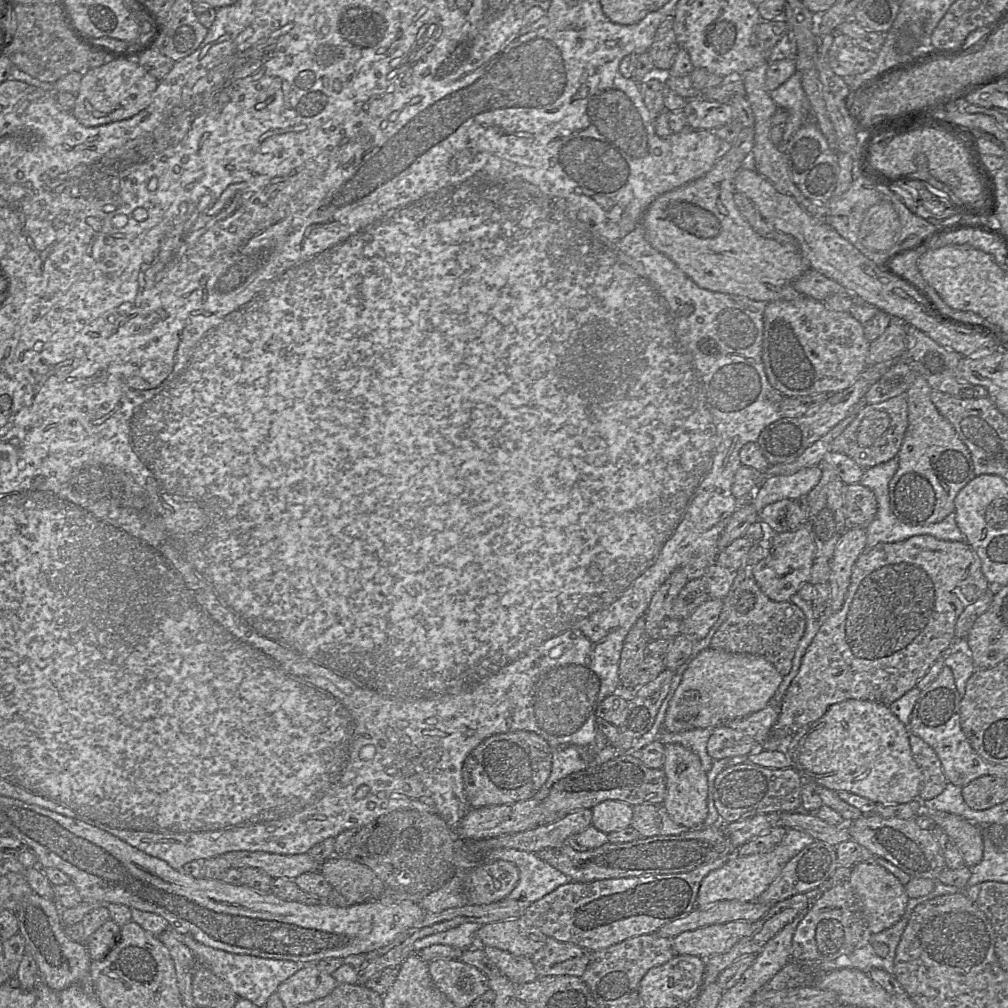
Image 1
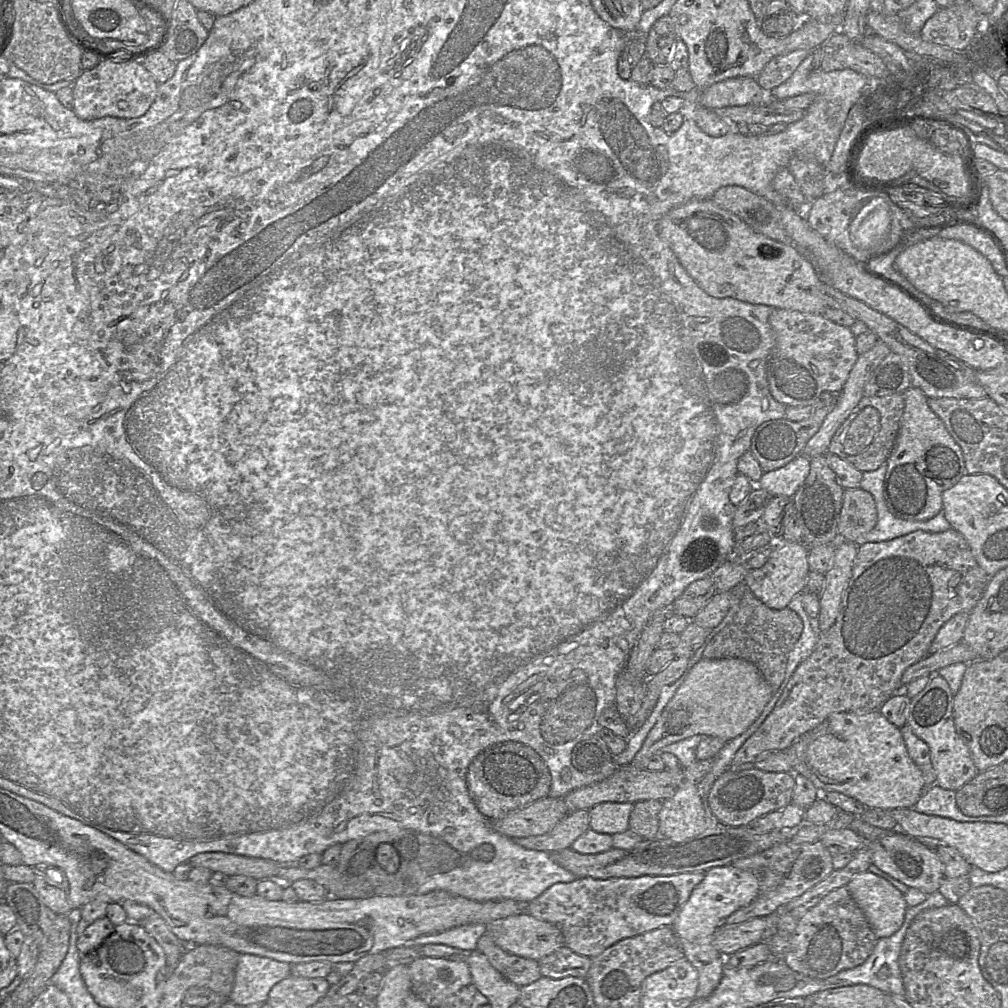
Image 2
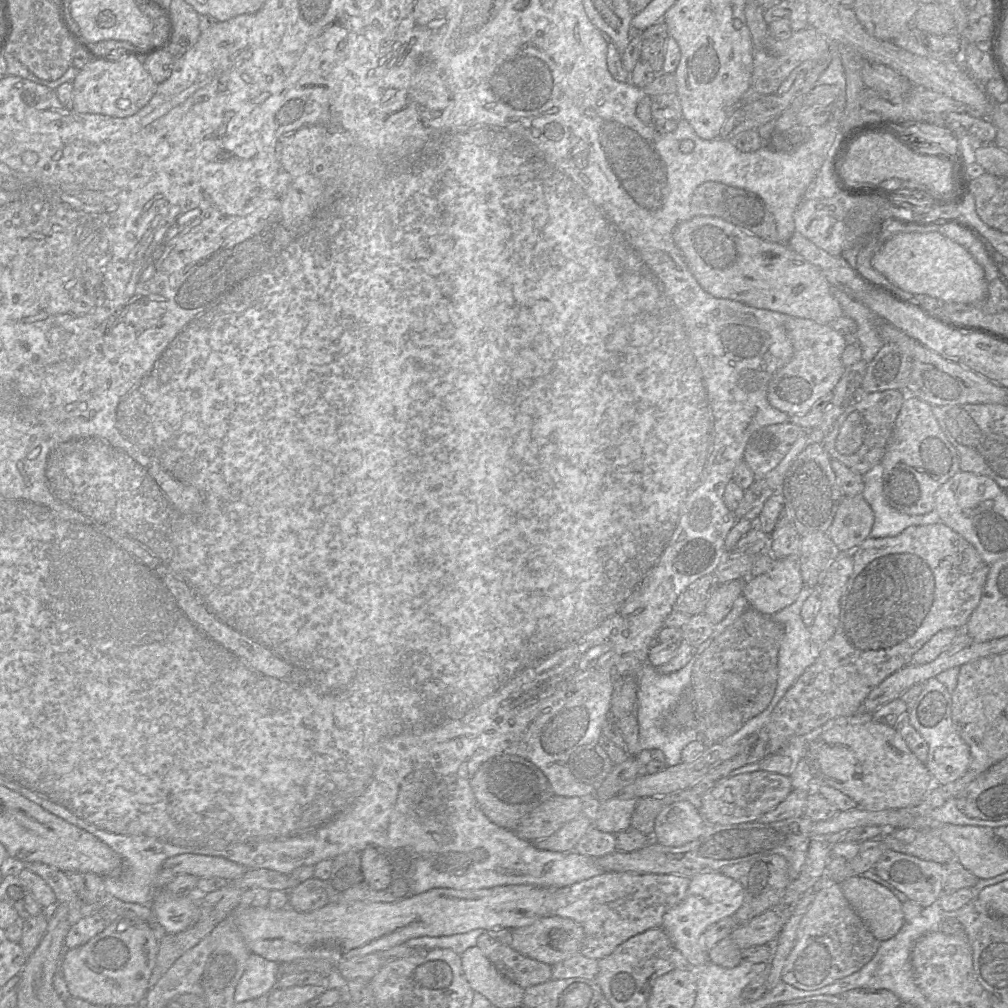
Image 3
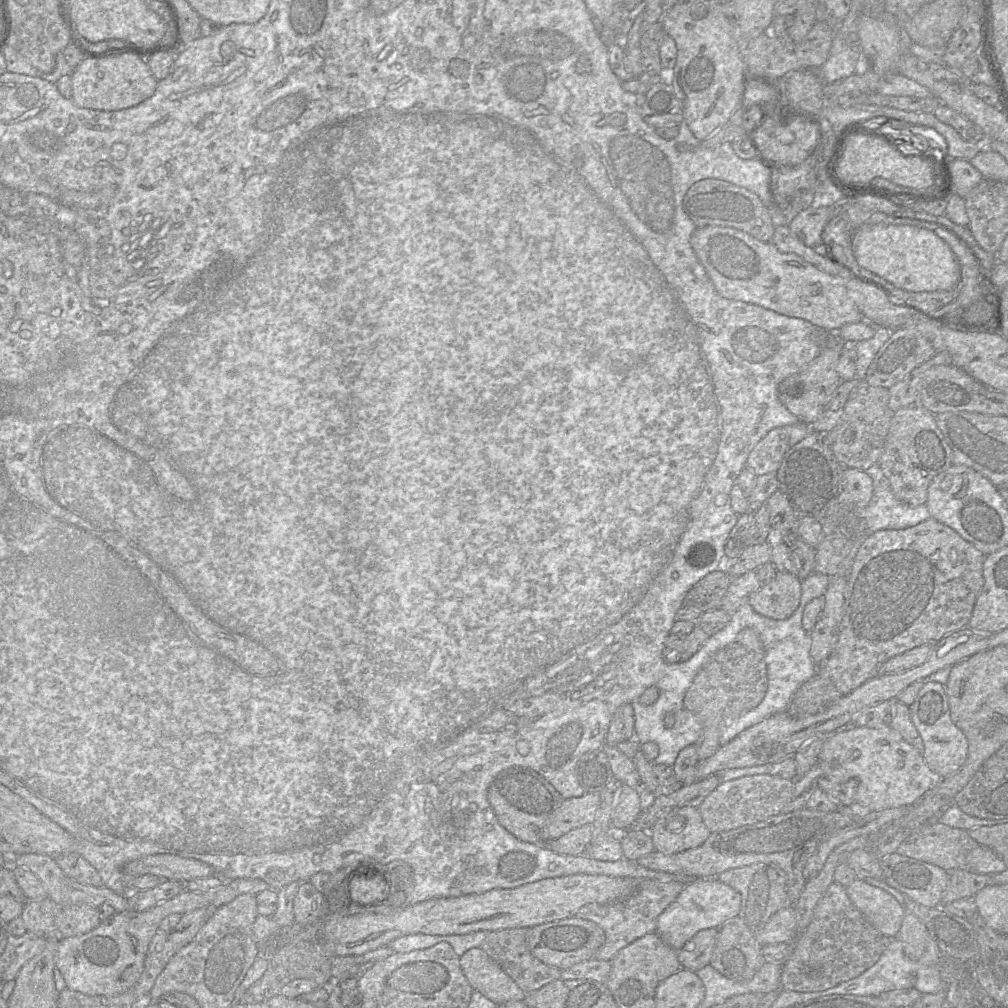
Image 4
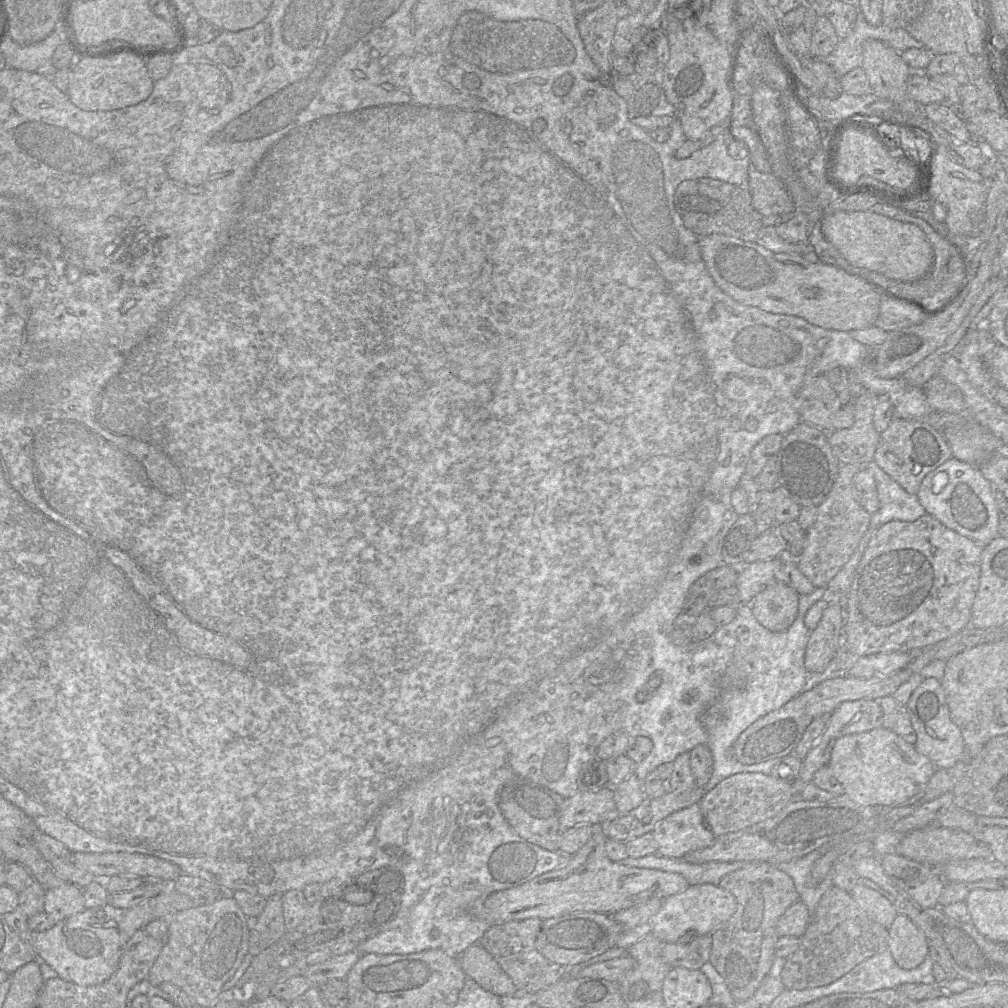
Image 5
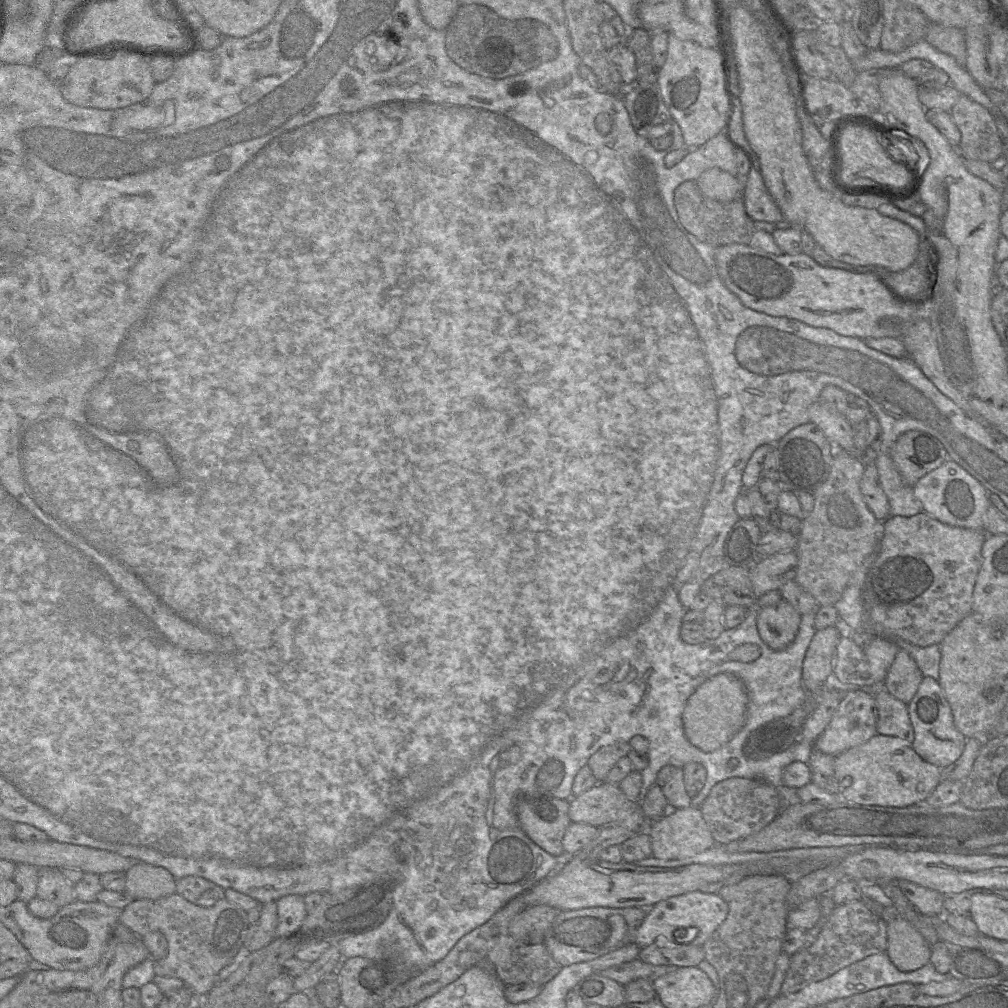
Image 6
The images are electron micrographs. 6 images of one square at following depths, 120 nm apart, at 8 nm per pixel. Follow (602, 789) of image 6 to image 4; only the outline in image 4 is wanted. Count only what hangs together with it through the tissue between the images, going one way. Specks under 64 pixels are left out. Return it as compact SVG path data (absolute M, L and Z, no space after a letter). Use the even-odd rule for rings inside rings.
M586 792L579 797L571 797L564 799L560 806L555 810L547 821L542 832L542 840L544 842L556 839L566 834L574 828L578 828L585 824L592 824L596 818L600 806L600 794Z

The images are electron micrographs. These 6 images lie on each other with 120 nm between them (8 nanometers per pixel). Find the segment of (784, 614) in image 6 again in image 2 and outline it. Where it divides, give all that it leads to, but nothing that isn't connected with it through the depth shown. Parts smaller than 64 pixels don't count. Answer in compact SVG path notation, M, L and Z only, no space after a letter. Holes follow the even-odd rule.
M775 539L767 562L758 569L748 569L744 579L745 585L767 607L776 610L787 607L796 593L806 590L807 577L810 572L807 560L808 549L802 542Z

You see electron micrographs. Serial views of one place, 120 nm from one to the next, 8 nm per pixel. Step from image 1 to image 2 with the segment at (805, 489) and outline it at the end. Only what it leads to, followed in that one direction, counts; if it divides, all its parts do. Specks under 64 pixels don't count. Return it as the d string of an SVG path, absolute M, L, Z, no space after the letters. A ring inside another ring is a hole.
M800 454L786 465L773 471L764 472L757 483L758 487L773 496L791 498L802 485L810 471L810 458Z

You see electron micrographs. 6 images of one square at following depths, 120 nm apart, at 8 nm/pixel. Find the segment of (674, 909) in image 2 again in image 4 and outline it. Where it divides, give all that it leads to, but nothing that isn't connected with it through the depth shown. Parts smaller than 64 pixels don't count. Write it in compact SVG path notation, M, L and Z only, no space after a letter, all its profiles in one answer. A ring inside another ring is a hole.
M643 879L637 890L621 902L606 905L590 903L581 907L575 916L593 921L605 932L605 944L595 958L611 961L622 948L648 933L656 932L659 916L676 900L684 887L685 884L677 880L662 882L656 879Z

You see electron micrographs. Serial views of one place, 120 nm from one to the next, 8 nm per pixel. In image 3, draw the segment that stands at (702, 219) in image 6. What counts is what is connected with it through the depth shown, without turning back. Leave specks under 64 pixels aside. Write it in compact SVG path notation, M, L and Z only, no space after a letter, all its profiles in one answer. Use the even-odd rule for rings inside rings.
M707 181L699 185L692 195L693 217L711 216L744 228L747 232L768 242L779 243L780 238L773 214L757 194L719 182Z

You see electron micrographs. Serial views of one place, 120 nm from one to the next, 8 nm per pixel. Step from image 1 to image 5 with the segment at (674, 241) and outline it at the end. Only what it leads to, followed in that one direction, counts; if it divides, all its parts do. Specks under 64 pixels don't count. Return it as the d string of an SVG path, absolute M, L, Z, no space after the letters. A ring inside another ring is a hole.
M712 234L700 238L700 252L705 266L717 286L735 301L759 308L772 314L785 314L803 318L824 329L849 332L874 326L882 294L865 279L822 262L810 262L798 253L779 253L756 242Z

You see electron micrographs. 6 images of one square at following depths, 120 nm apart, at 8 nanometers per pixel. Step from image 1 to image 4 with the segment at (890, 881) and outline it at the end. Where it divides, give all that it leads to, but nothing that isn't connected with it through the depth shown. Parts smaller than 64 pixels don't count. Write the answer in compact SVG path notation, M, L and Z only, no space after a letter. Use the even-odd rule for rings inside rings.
M855 879L846 891L852 903L872 926L888 938L897 937L907 912L903 904L883 889L860 879Z

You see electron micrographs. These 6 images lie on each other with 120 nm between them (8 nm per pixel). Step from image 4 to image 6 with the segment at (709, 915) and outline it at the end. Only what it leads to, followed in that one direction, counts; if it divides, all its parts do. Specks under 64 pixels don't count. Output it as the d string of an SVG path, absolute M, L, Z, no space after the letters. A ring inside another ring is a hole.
M698 890L671 897L657 903L647 911L646 918L636 933L635 943L641 949L664 942L680 945L675 939L675 932L682 928L695 927L699 933L690 943L694 946L703 946L710 935L725 921L728 913L729 906L719 894L707 894Z

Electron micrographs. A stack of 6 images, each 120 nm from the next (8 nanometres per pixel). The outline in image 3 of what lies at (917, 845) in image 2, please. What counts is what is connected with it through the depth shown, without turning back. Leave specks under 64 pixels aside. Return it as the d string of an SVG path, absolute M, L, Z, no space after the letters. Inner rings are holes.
M888 849L873 871L923 908L935 903L944 892L945 868L940 863Z

